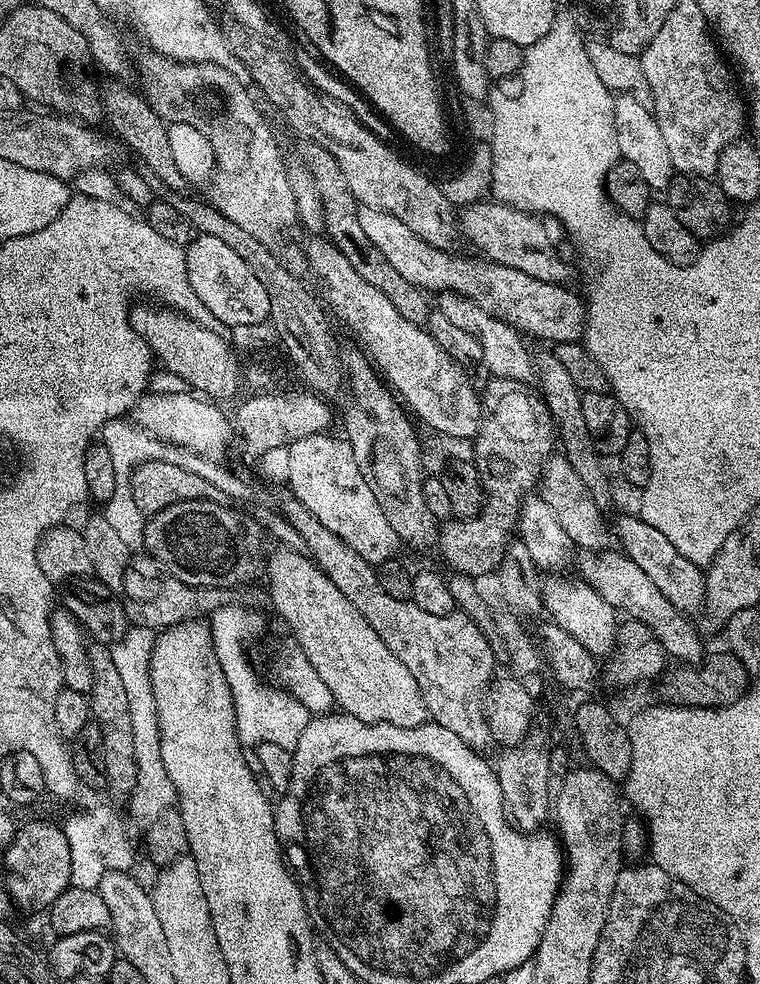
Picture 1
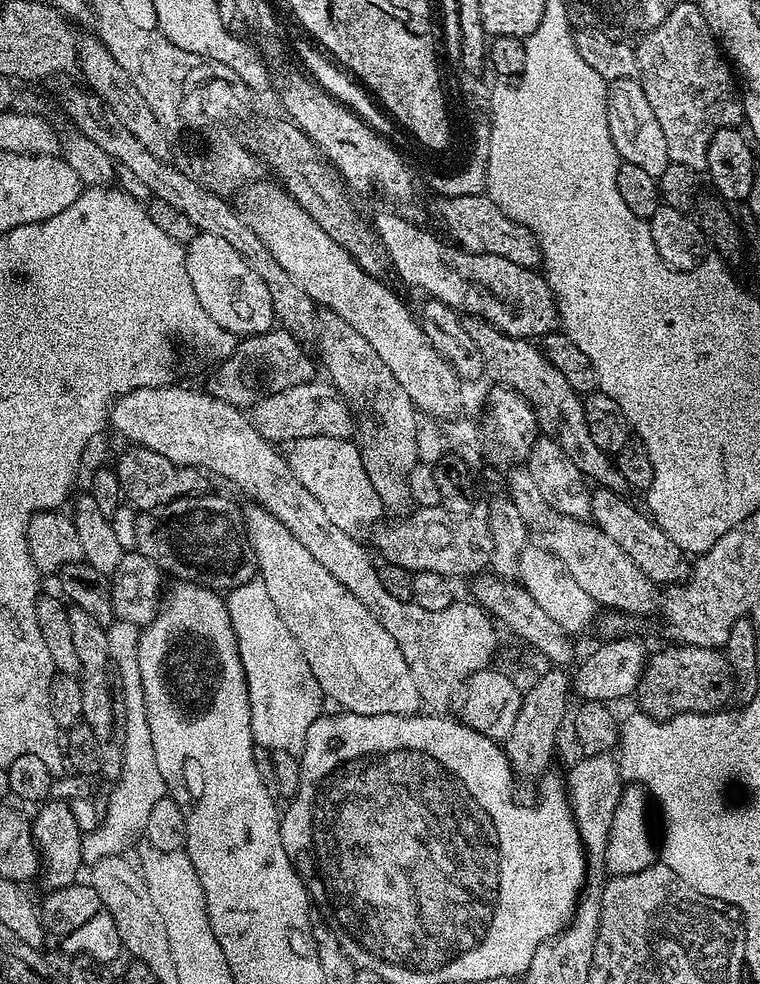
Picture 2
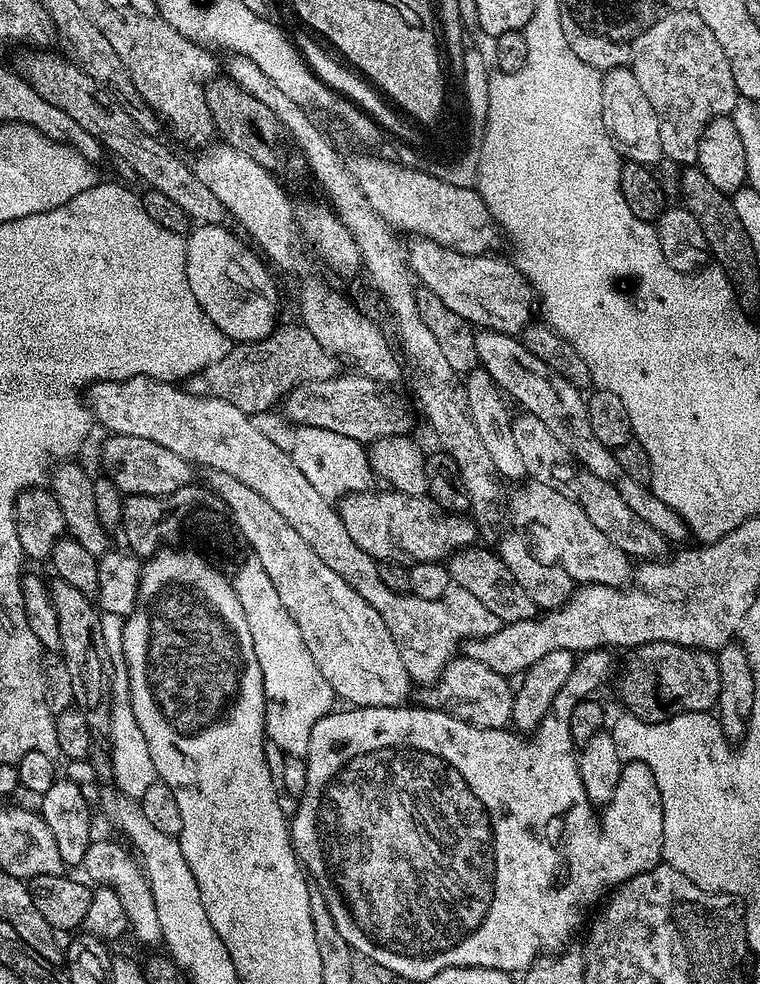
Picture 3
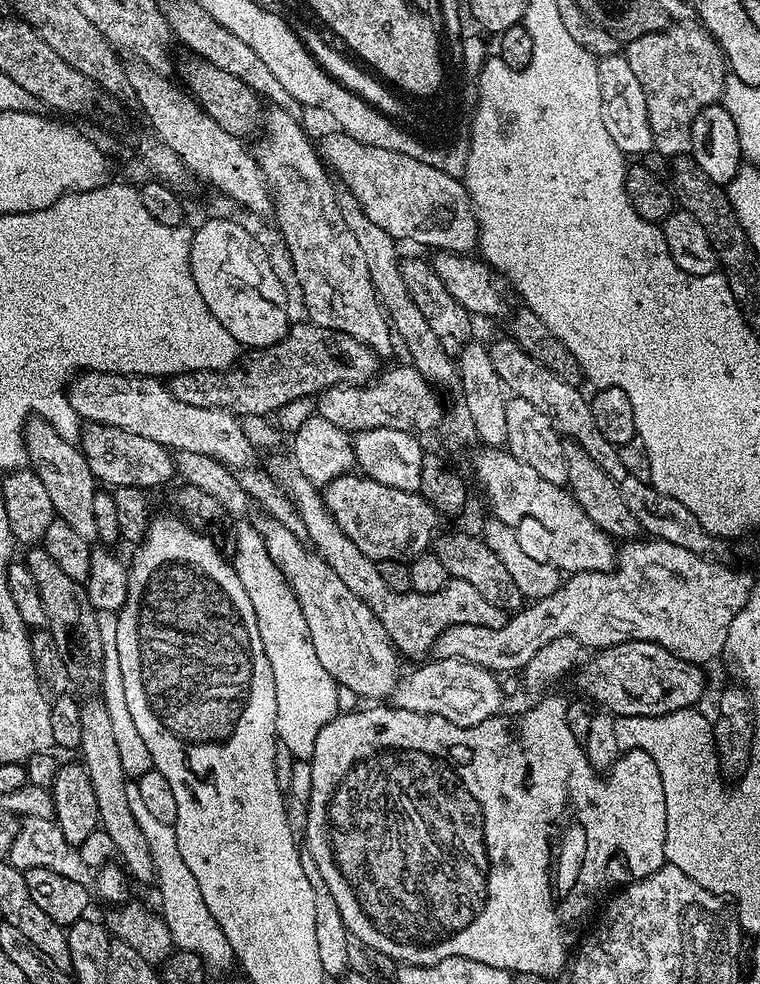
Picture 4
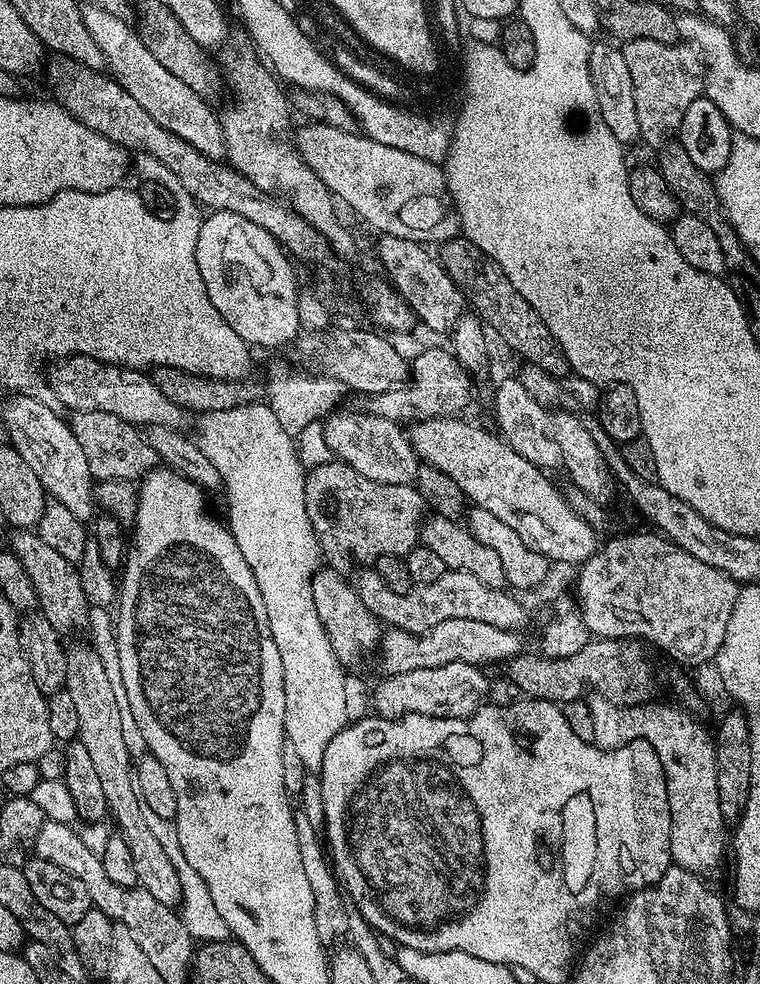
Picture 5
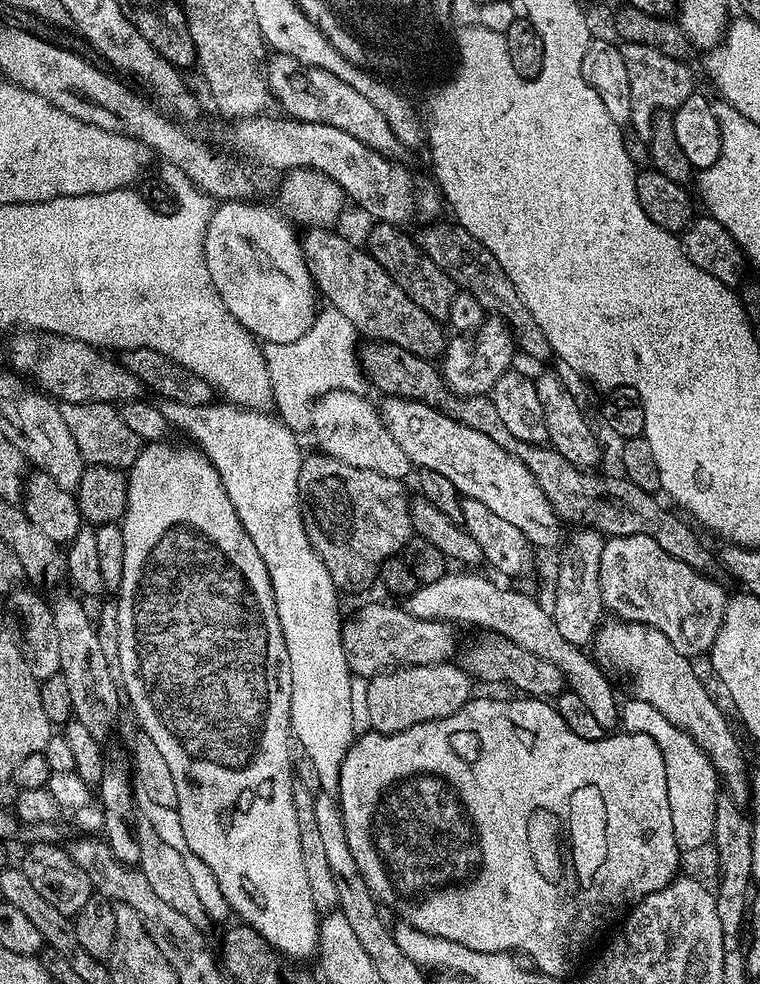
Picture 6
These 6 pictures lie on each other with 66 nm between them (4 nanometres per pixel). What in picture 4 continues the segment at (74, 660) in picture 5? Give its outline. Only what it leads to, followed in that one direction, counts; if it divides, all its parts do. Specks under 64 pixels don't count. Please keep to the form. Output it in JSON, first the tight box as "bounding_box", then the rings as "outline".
{"bounding_box":[78,699,156,885],"outline":[[[103,699],[84,700],[82,710],[82,742],[78,749],[79,759],[84,769],[90,774],[90,782],[94,786],[94,798],[98,798],[100,811],[100,828],[110,836],[116,847],[115,855],[119,863],[126,869],[133,881],[141,880],[151,885],[156,879],[154,858],[150,854],[150,846],[146,838],[142,838],[142,830],[138,830],[138,822],[134,822],[134,813],[130,811],[126,790],[130,777],[122,770],[122,757],[118,754],[118,741],[114,739],[114,722],[110,722],[108,707]]]}

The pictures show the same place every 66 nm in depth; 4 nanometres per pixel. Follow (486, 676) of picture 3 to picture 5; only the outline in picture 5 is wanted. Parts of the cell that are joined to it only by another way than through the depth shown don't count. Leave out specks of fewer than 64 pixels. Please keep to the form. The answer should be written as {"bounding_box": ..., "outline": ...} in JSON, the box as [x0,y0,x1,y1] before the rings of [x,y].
{"bounding_box":[372,662,488,720],"outline":[[[446,662],[446,666],[434,666],[426,670],[410,670],[406,674],[385,675],[384,681],[372,692],[372,704],[375,715],[384,716],[387,720],[396,720],[406,714],[422,714],[434,718],[464,718],[473,716],[485,703],[484,695],[488,692],[488,680],[481,669],[466,662]]]}

